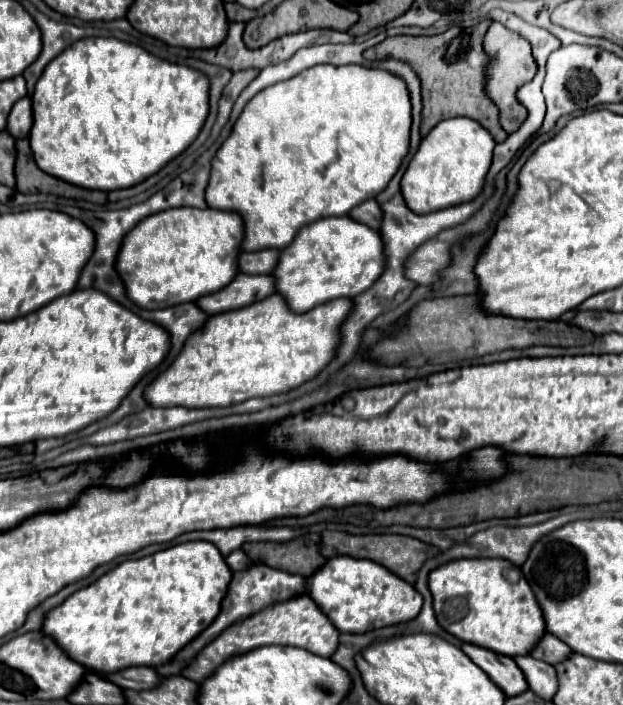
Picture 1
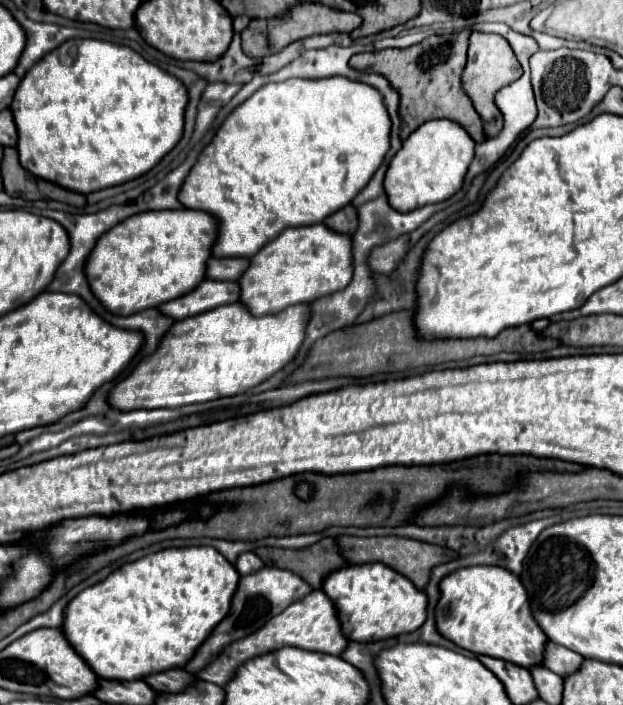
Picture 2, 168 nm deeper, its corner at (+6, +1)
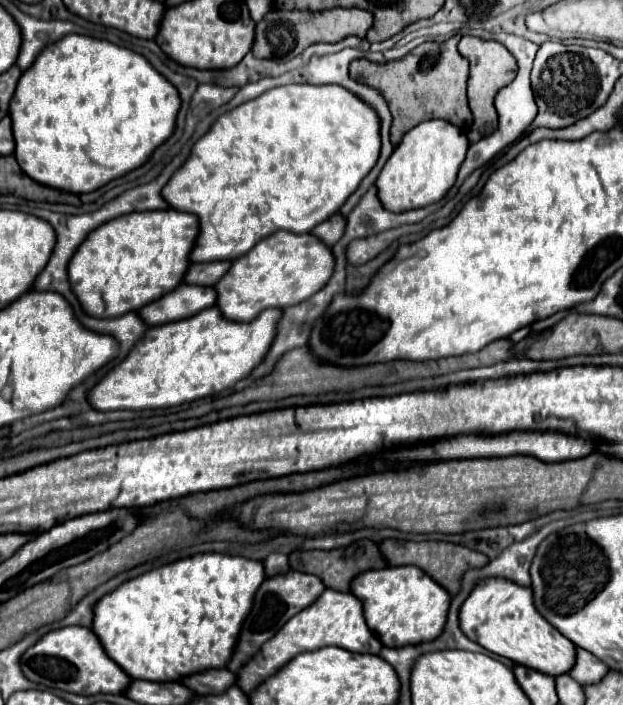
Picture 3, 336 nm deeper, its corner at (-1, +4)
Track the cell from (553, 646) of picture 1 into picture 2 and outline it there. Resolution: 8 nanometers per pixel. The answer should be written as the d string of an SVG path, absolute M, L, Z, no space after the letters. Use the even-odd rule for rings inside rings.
M548 642L546 644L546 658L544 658L544 666L550 668L552 672L556 672L558 676L570 676L574 674L584 662L584 656L564 648L564 646L558 646L554 642Z

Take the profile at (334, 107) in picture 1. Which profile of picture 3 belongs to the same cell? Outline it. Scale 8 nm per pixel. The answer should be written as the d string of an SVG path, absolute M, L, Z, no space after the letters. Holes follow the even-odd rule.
M283 85L221 115L195 143L185 165L165 185L163 197L173 209L199 215L201 235L191 261L233 261L261 241L259 233L263 233L263 227L265 233L309 233L323 219L337 213L373 169L379 151L379 113L355 93L339 85Z

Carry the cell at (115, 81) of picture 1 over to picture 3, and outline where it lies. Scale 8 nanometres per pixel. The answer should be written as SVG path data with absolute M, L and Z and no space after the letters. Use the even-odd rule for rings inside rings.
M67 35L59 43L45 47L39 53L39 59L21 75L21 79L17 83L17 91L15 91L15 95L11 99L11 107L9 107L9 115L13 119L13 135L15 135L15 143L17 143L15 157L17 157L17 163L23 167L23 171L43 185L63 189L69 193L89 193L89 191L95 191L95 189L103 187L105 183L109 183L125 173L141 167L143 163L147 163L149 157L153 155L153 151L173 135L179 109L181 109L179 91L163 75L159 75L159 71L155 71L143 55L139 55L131 49L119 47L119 45L105 41L105 39L93 39L87 35Z

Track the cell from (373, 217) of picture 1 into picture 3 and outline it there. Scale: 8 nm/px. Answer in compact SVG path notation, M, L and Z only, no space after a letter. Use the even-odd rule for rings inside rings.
M335 213L327 221L317 225L311 233L317 235L319 239L323 239L327 245L335 245L343 237L345 227L347 227L347 219L341 213Z

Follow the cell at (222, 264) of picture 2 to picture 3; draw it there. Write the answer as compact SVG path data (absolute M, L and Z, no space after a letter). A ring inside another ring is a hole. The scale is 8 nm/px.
M209 261L209 263L193 263L191 271L187 271L189 285L215 285L231 267L231 261Z

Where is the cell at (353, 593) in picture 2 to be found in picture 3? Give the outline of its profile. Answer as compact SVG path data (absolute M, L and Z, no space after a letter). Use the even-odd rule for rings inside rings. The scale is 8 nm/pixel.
M385 567L359 573L351 581L351 593L363 603L363 615L367 627L383 641L385 647L415 645L419 641L431 641L447 619L449 593L443 591L431 577L419 567Z

